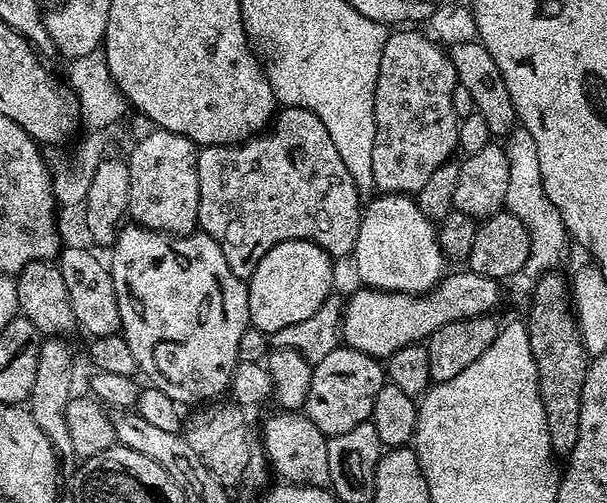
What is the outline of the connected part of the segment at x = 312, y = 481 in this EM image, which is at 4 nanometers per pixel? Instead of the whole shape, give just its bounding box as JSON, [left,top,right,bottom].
[262,410,330,487]

